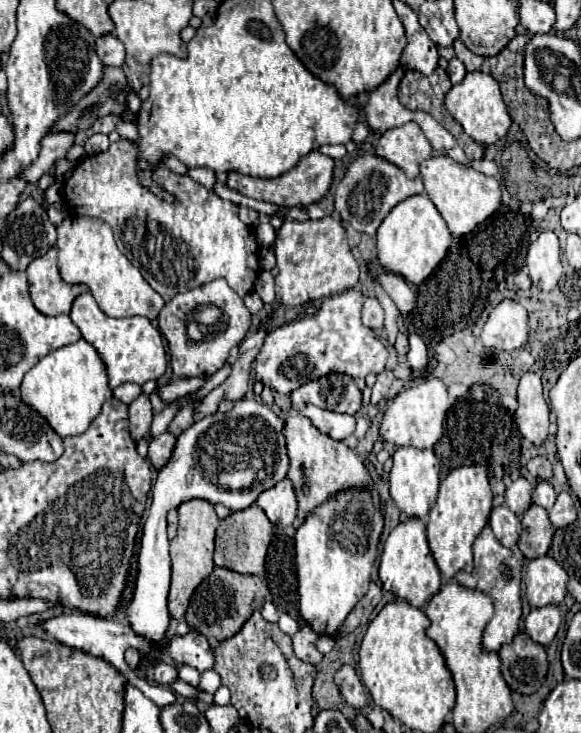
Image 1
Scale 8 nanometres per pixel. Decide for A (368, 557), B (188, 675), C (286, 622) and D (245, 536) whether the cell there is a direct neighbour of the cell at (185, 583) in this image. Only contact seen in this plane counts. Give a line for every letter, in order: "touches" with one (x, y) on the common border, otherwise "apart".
A: apart
B: apart
C: apart
D: touches (214, 543)

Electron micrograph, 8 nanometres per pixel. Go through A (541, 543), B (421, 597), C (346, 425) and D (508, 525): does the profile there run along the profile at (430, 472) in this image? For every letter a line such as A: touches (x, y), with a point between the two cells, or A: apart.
A: apart
B: touches (414, 518)
C: apart
D: apart

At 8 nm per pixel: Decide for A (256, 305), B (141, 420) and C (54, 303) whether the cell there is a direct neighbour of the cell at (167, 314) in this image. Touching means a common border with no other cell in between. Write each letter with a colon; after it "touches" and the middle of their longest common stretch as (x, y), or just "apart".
A: touches (246, 307)
B: apart
C: apart

